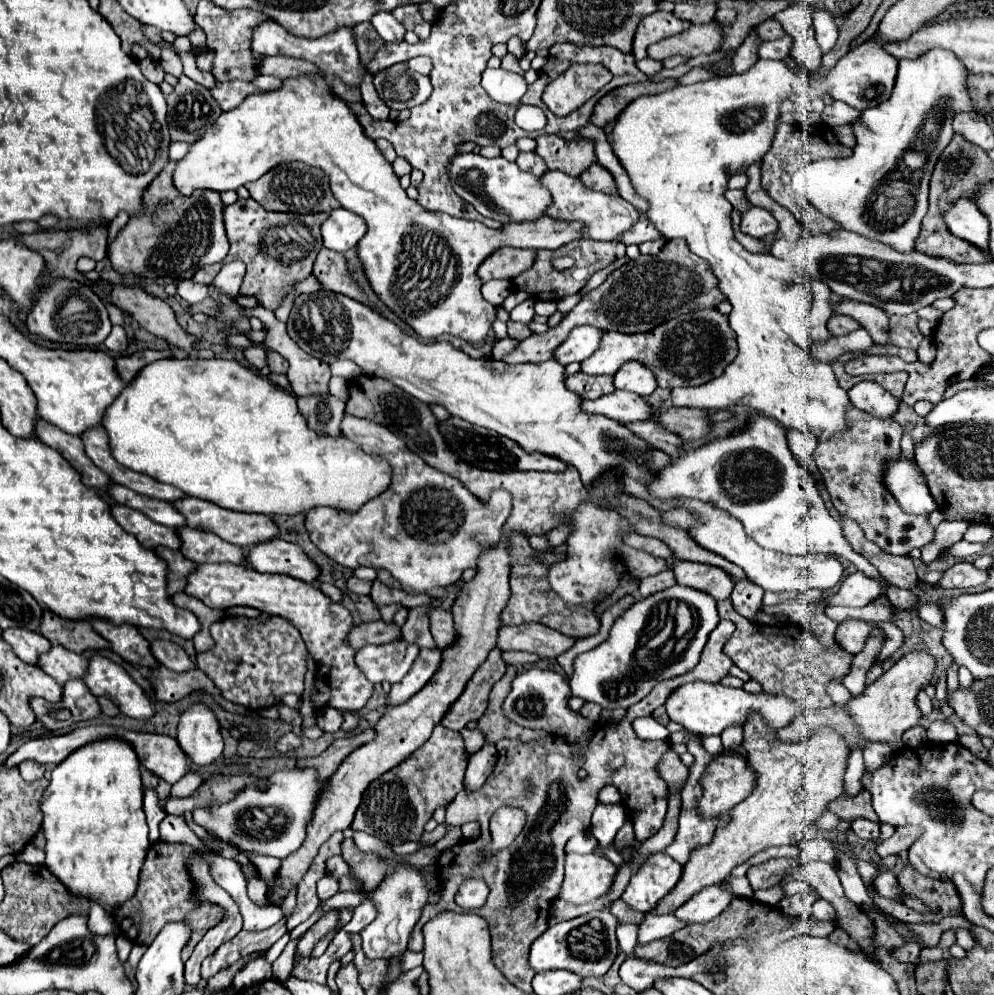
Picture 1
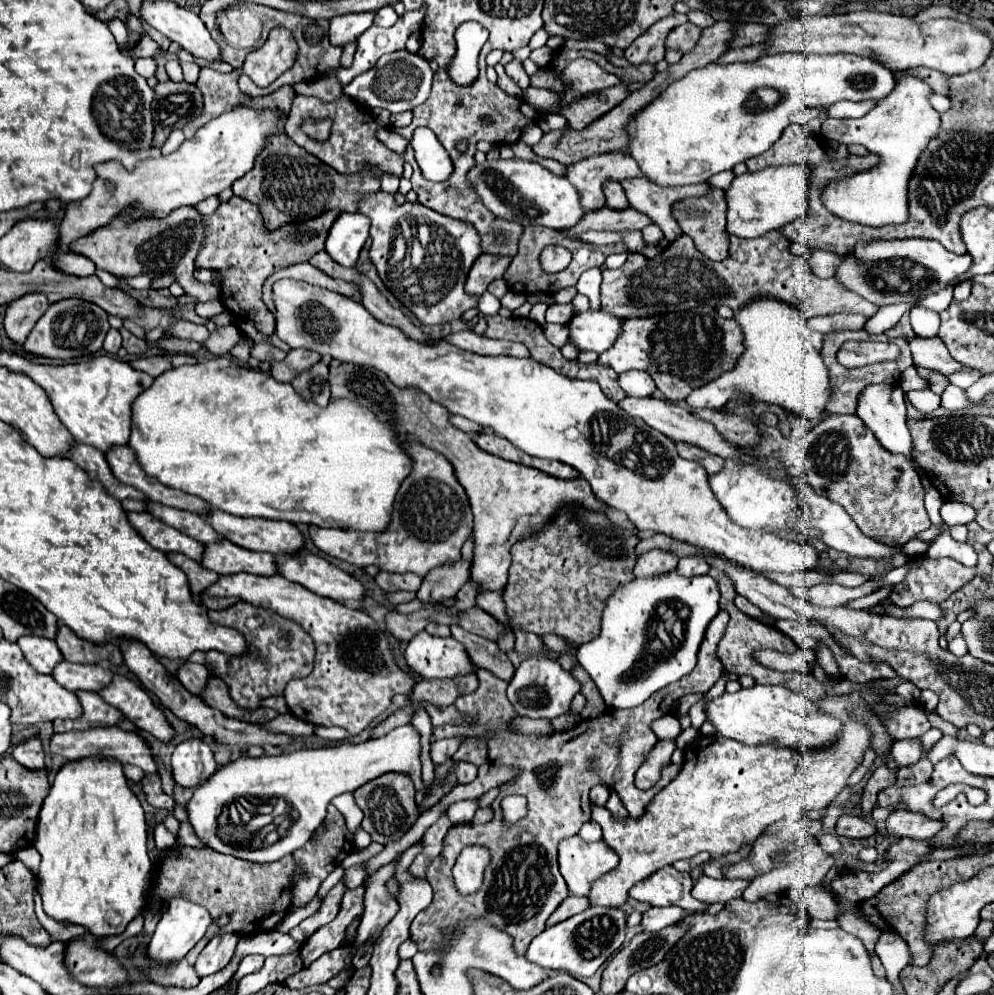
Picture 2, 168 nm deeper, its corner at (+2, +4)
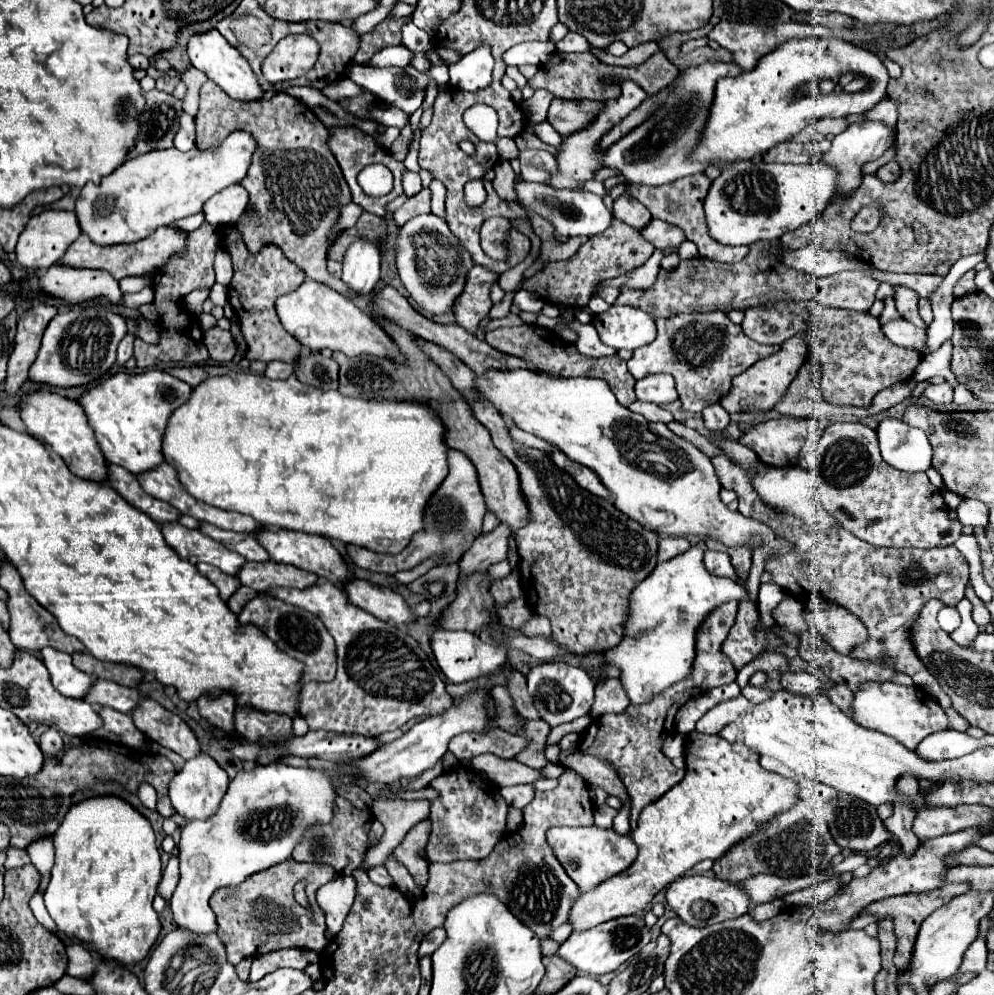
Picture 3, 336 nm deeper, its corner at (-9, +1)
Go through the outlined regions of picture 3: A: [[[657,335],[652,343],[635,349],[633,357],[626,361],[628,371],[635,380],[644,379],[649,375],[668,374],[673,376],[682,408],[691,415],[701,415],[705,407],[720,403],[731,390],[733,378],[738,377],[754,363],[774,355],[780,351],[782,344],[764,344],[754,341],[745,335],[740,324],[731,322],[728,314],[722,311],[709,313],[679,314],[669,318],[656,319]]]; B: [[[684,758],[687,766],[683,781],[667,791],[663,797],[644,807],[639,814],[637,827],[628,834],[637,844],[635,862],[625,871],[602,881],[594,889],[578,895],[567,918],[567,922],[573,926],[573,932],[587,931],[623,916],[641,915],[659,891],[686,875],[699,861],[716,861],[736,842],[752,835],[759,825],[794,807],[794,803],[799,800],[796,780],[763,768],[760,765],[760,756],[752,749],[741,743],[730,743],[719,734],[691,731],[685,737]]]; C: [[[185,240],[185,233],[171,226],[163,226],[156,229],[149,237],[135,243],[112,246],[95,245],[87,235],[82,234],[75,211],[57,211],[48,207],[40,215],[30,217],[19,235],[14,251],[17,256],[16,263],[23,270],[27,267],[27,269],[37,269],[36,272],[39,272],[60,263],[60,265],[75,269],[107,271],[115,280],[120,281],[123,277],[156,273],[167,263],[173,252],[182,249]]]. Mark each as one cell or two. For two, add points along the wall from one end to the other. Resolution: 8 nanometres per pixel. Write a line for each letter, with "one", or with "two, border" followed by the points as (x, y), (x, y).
A: one
B: one
C: two, border (81, 233), (67, 248), (59, 262)

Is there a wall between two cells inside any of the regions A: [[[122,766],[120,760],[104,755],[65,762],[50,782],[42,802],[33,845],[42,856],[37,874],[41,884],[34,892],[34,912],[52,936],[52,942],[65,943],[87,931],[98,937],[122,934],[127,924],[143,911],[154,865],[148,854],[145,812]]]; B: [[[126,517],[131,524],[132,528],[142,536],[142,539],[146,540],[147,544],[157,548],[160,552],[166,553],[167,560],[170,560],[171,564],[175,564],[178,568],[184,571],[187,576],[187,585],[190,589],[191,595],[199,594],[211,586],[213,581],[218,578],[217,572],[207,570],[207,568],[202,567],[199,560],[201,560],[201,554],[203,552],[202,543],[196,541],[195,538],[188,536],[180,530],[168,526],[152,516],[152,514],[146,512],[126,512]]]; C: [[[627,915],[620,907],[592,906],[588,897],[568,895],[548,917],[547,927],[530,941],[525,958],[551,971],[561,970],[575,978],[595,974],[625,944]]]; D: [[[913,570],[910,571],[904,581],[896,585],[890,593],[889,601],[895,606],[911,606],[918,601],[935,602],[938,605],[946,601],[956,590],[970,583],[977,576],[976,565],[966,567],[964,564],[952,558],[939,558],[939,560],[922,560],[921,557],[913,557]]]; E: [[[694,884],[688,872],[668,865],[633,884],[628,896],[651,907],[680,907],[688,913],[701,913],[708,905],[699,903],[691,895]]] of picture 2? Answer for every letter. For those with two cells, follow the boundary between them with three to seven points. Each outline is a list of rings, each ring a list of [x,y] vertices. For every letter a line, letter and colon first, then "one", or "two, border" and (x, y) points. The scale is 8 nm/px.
A: two, border (38, 890), (42, 909), (49, 916), (58, 922), (81, 924), (88, 930)
B: two, border (166, 553), (168, 551), (180, 551), (198, 561)
C: two, border (590, 905), (574, 915), (547, 927)
D: one
E: one

